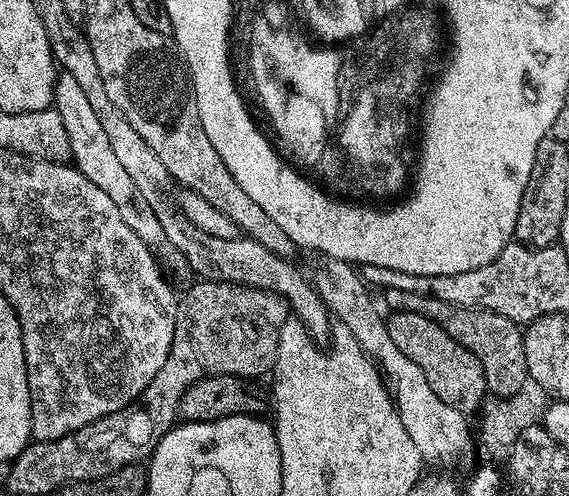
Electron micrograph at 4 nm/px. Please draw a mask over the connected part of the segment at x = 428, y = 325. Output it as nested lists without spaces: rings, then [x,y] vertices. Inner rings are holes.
[[[393,312],[387,318],[390,339],[394,339],[394,347],[422,367],[422,375],[430,379],[430,387],[434,387],[434,395],[442,399],[442,403],[450,403],[459,413],[474,414],[485,404],[488,384],[482,371],[482,363],[462,343],[458,343],[438,323],[426,319],[426,315],[417,313]],[[485,397],[485,398],[484,398]]]

